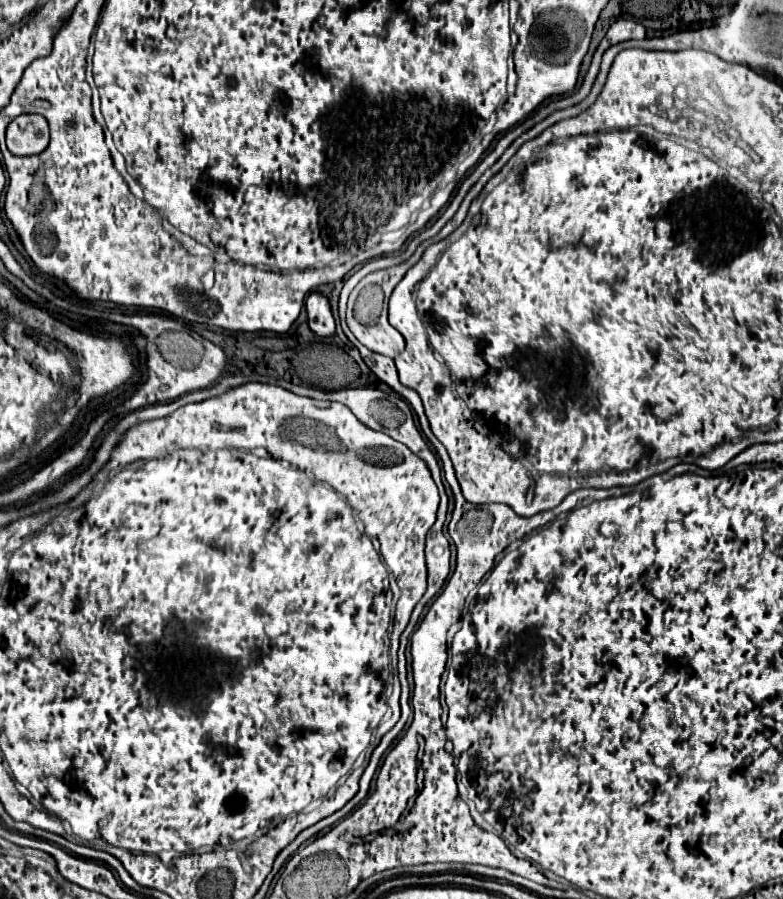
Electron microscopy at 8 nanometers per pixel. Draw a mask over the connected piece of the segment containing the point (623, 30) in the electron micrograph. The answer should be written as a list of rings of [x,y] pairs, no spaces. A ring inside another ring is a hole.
[[[625,19],[615,21],[615,23],[609,27],[605,39],[599,43],[597,53],[595,53],[591,65],[599,67],[599,63],[601,63],[601,55],[603,55],[603,51],[609,49],[609,45],[617,45],[617,43],[621,43],[621,41],[629,41],[629,39],[645,39],[645,27],[639,25],[639,23],[633,23],[633,21],[625,21]]]

